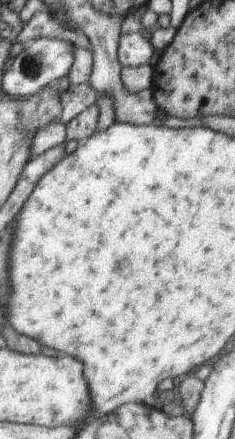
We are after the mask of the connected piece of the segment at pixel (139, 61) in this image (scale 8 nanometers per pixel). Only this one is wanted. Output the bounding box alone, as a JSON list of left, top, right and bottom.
[118,32,154,68]

